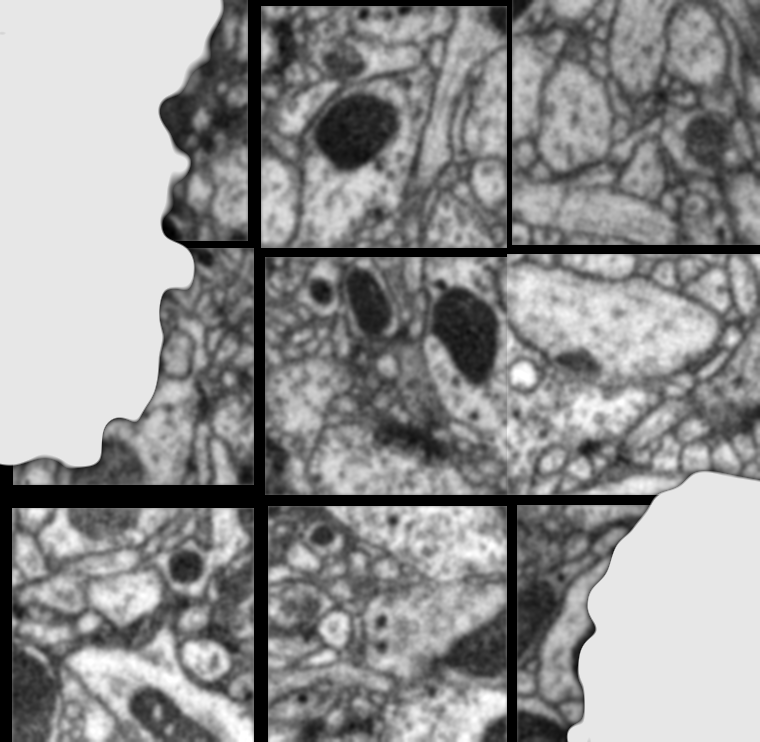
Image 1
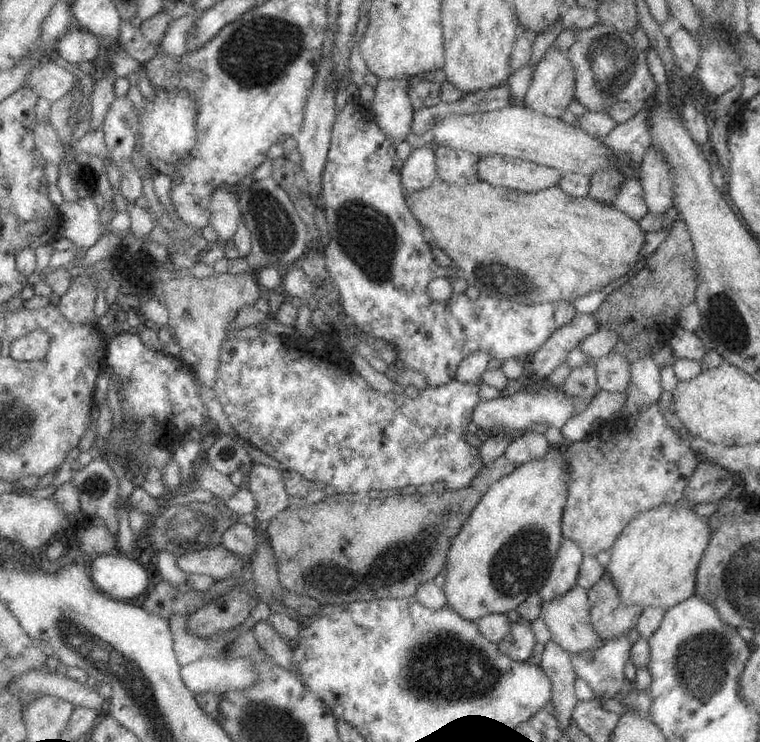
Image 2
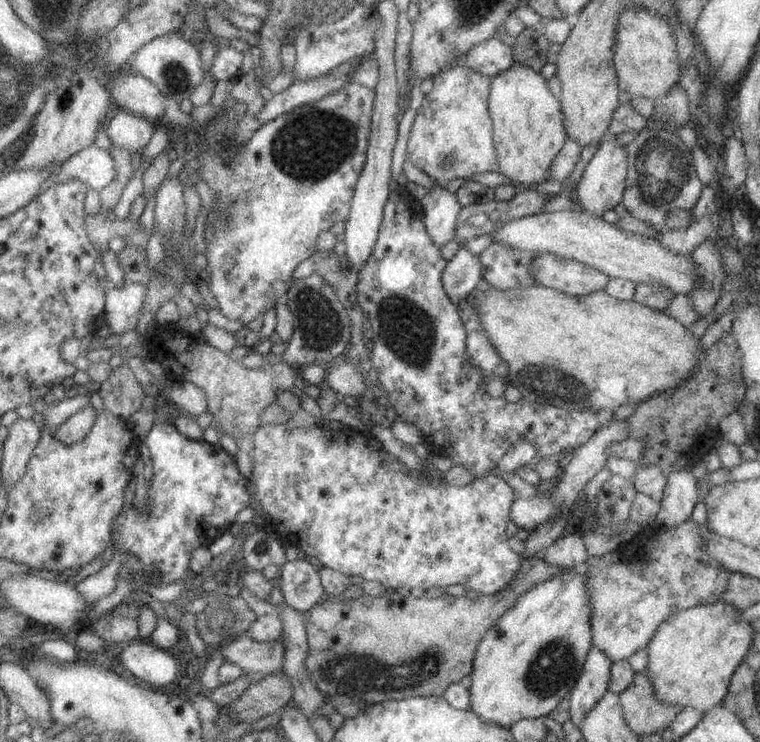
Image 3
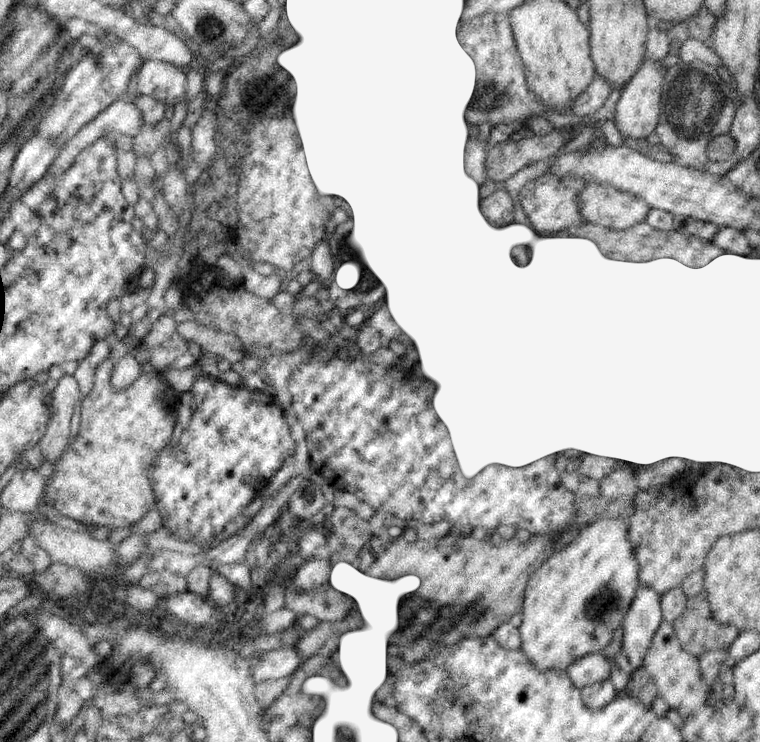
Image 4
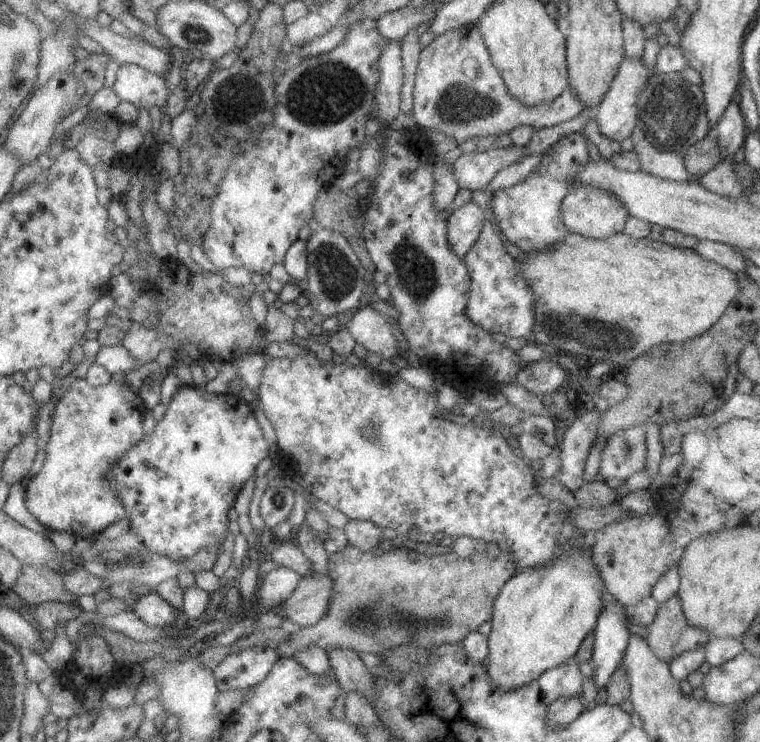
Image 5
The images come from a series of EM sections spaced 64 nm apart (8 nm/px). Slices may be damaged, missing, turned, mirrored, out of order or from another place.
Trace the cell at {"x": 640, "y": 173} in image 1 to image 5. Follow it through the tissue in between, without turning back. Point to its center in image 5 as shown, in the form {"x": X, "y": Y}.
{"x": 617, "y": 113}

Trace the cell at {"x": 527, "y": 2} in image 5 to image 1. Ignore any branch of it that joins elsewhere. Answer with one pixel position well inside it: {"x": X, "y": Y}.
{"x": 576, "y": 119}

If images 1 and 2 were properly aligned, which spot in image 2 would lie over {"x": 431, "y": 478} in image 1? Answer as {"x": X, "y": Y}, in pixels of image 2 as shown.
{"x": 338, "y": 393}

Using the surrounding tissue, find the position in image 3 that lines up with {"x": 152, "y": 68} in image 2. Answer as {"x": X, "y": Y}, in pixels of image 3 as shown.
{"x": 201, "y": 157}

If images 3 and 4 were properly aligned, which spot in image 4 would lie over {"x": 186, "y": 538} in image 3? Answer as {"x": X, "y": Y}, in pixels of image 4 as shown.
{"x": 233, "y": 486}

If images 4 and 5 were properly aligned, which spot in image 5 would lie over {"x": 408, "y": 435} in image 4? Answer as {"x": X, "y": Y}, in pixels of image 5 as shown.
{"x": 379, "y": 441}

